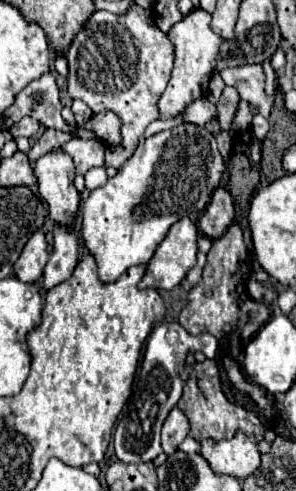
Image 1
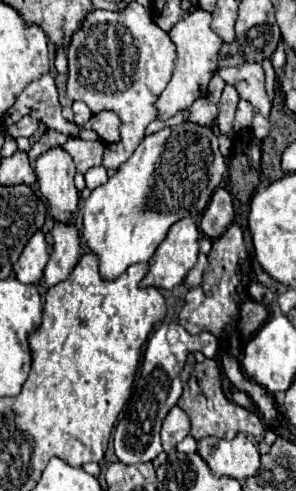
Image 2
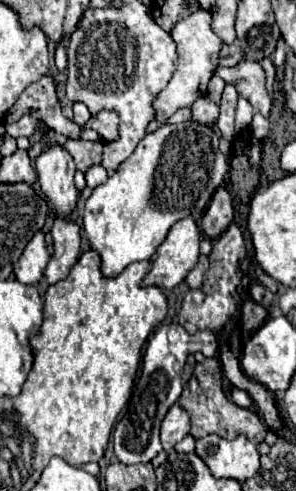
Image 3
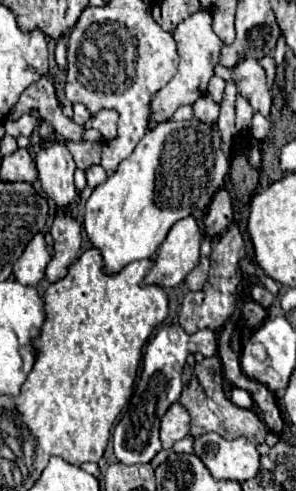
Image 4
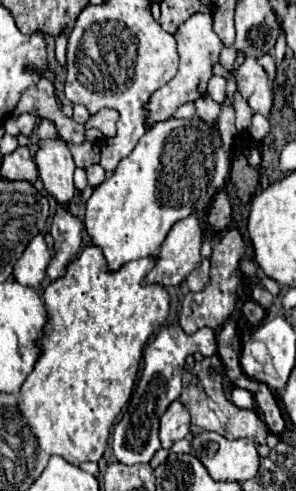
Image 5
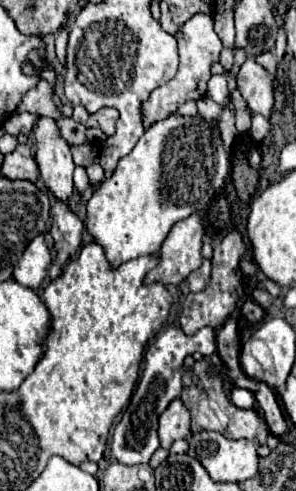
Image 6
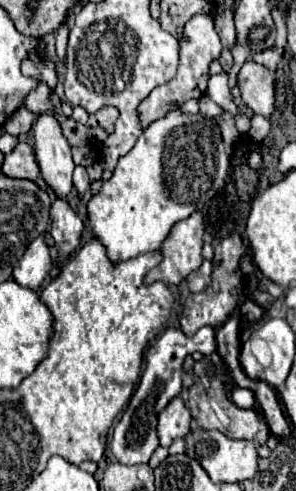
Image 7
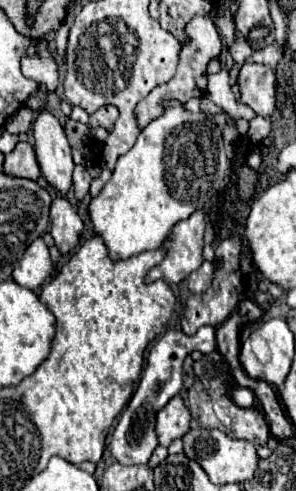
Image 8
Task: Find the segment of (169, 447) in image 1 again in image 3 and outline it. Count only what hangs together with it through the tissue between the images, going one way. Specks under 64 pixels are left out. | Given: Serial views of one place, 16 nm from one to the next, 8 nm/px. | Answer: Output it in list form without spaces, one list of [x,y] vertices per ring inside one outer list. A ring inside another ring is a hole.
[[[174,404],[168,410],[166,418],[162,420],[162,434],[160,434],[160,438],[162,438],[164,450],[166,452],[174,450],[176,442],[180,442],[184,436],[188,436],[188,432],[190,432],[190,418],[178,404]]]

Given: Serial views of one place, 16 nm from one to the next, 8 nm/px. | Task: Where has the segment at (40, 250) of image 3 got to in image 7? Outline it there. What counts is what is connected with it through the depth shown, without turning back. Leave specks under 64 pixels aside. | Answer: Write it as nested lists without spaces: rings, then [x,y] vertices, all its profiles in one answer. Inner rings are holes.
[[[38,236],[20,258],[18,266],[14,268],[14,280],[20,286],[38,290],[42,282],[48,278],[48,270],[52,266],[52,258],[48,252],[48,246],[42,236]]]

